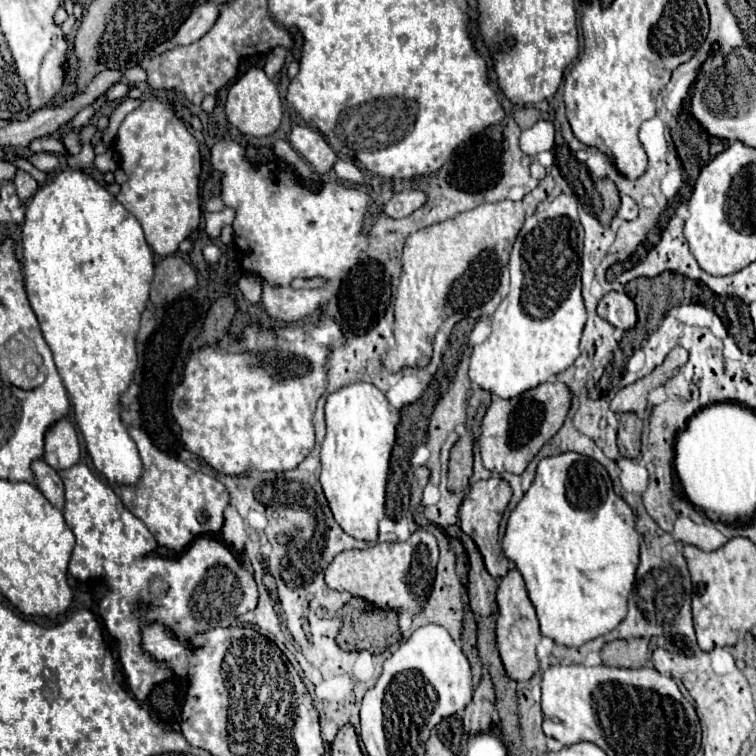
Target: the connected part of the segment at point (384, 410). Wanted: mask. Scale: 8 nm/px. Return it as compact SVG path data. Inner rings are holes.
M366 382L348 384L338 392L330 394L324 410L326 410L326 438L322 442L322 452L320 452L320 462L322 462L320 484L322 484L324 496L330 504L334 520L348 536L364 542L376 542L378 524L384 518L386 480L388 480L388 468L390 468L390 452L396 440L398 410L390 406L386 396L374 384L366 384Z

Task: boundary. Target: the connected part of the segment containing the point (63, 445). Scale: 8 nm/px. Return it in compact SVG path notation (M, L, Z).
M68 420L56 422L46 436L44 460L58 472L68 470L80 462L82 450L76 428Z

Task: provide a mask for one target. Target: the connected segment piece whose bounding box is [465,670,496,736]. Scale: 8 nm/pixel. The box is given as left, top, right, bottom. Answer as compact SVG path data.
M484 670L480 686L474 690L474 698L466 707L465 713L471 714L469 735L473 736L478 732L486 732L492 724L492 712L494 712L494 684Z

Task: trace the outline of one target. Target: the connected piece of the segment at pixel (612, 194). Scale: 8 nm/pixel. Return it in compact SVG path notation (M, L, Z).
M602 178L602 180L596 180L596 190L600 192L602 196L602 202L604 202L604 212L598 216L598 220L610 220L610 208L616 208L620 206L620 196L618 196L618 188L612 180L608 178Z

